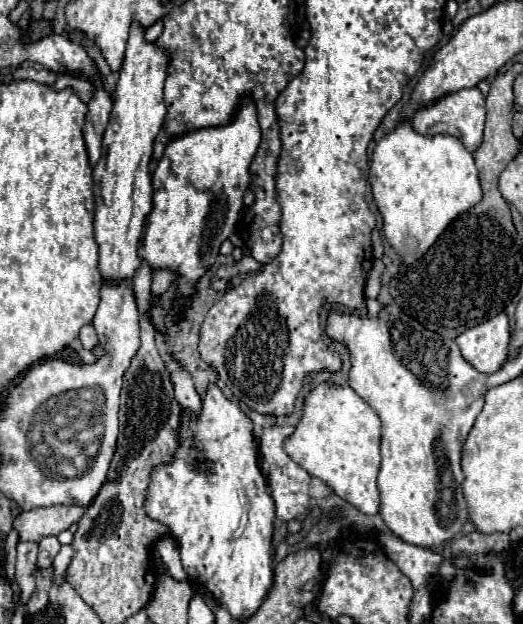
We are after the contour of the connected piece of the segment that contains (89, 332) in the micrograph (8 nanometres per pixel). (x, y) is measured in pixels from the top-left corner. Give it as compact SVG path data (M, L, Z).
M87 324L87 326L81 330L79 340L81 340L81 344L83 344L83 348L85 348L85 350L93 350L93 348L97 346L97 342L99 342L97 332L95 332L95 328L93 328L91 324Z

